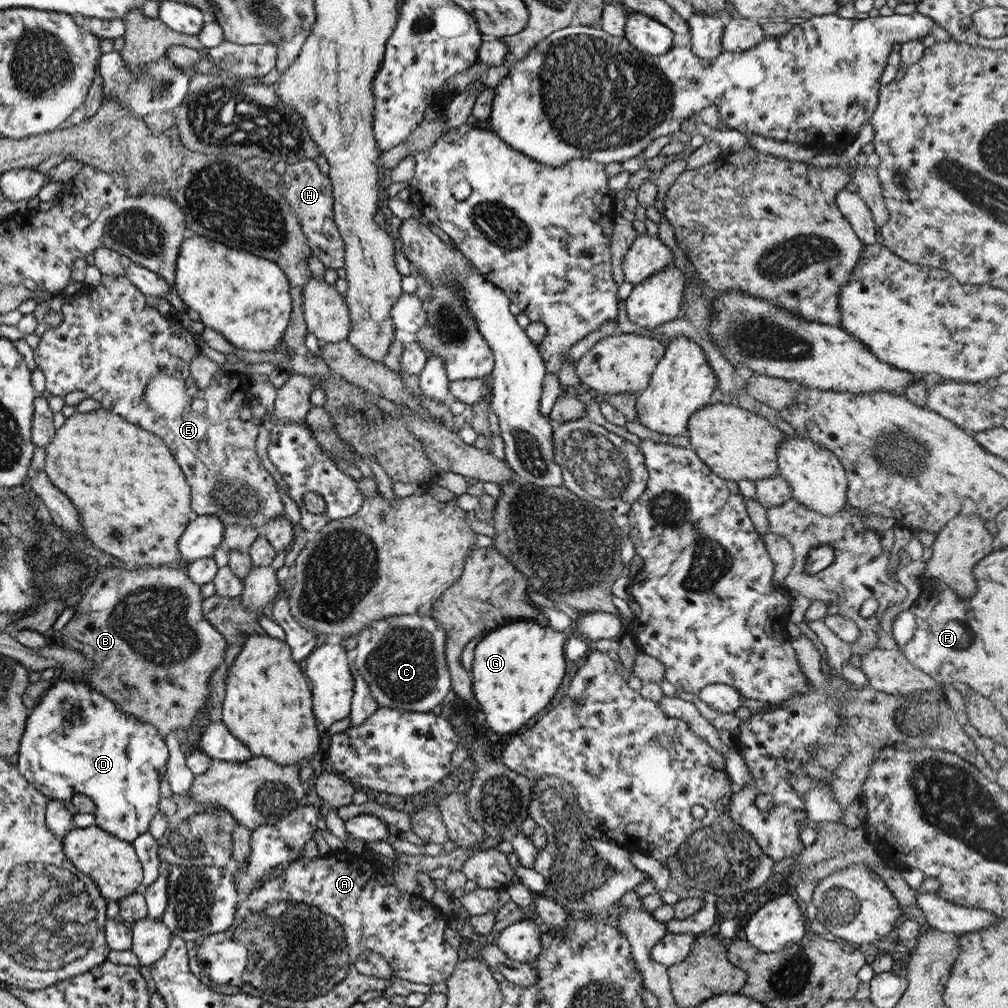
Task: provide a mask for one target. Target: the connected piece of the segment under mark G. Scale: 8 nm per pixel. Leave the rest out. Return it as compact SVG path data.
M511 620L485 633L473 649L471 676L473 682L471 693L473 700L479 704L485 722L493 734L507 734L517 731L535 714L548 707L551 696L555 694L561 680L564 680L565 659L564 645L567 629L555 632L542 620Z

